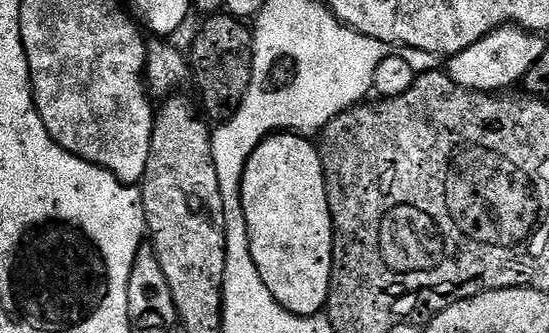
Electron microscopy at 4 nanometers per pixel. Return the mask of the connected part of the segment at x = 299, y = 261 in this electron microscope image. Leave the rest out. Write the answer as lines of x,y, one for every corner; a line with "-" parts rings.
280,132
273,136
266,137
252,150
252,158
244,166
244,178
242,179
242,205
244,206
244,218
248,226
248,238
250,239
250,253
252,262
256,262
256,270
260,278
264,278
264,286
280,302
284,310
288,310
297,316
316,316
326,307
326,299
330,297
330,275
334,269
334,223
330,217
330,207
326,197
326,183
324,182
324,170
322,169
322,159
318,157
318,149
313,143
309,144
307,137
302,134
292,132

